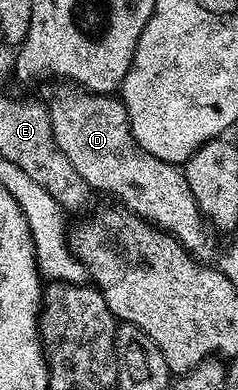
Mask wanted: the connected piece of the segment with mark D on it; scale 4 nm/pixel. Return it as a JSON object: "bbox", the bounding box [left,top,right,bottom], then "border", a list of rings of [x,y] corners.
{"bbox":[48,90,209,256],"border":[[[73,90],[70,96],[61,96],[54,104],[48,105],[51,118],[51,130],[55,134],[55,142],[59,142],[59,150],[67,154],[67,162],[79,170],[79,174],[89,183],[94,193],[106,192],[114,196],[116,203],[126,212],[133,212],[140,220],[153,225],[154,228],[173,236],[175,241],[193,256],[200,256],[209,242],[207,222],[191,194],[184,171],[176,164],[168,164],[155,154],[147,154],[139,142],[131,134],[131,126],[127,118],[127,110],[120,99],[113,94],[98,94],[84,90]]]}

